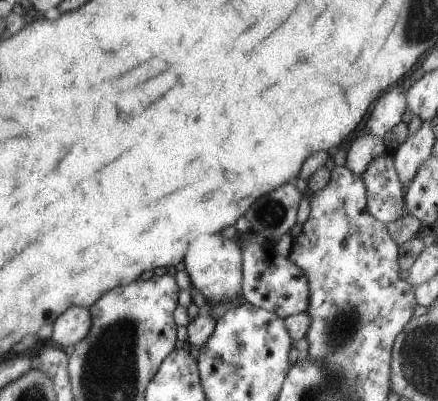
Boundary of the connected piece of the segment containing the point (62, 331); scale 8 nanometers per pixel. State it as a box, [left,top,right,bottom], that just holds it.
[51,307,92,348]

